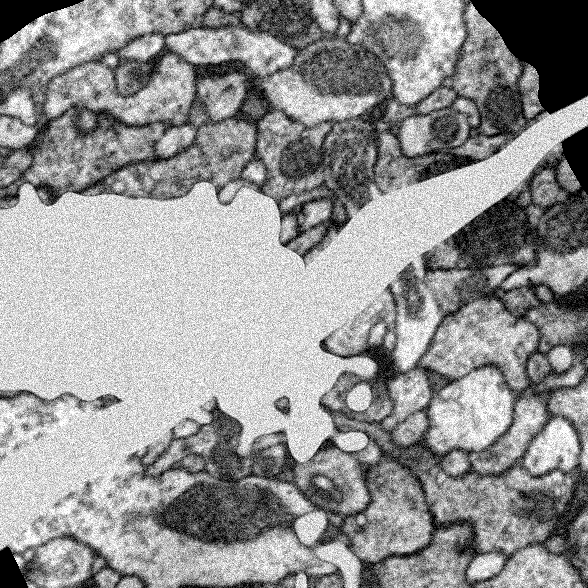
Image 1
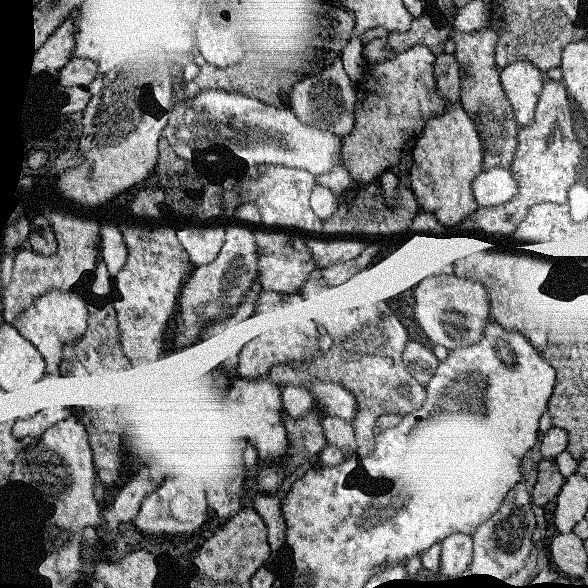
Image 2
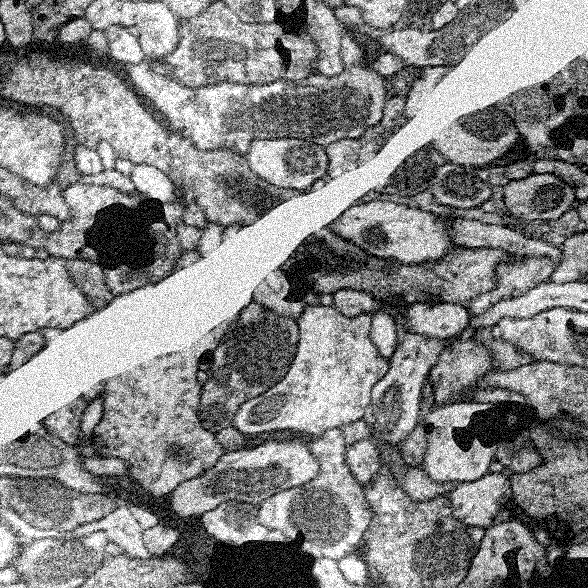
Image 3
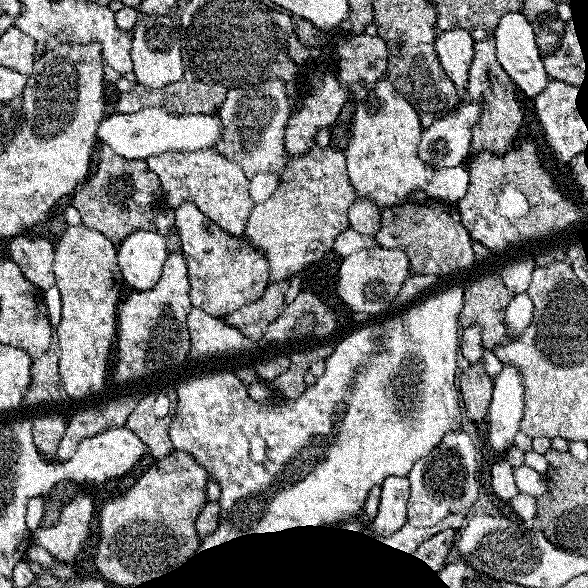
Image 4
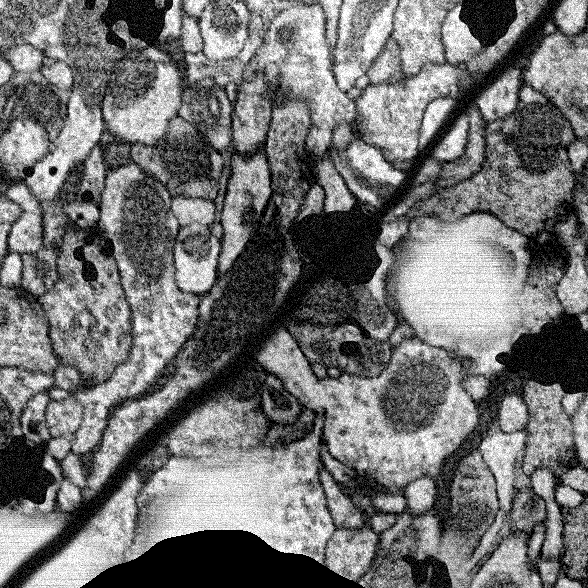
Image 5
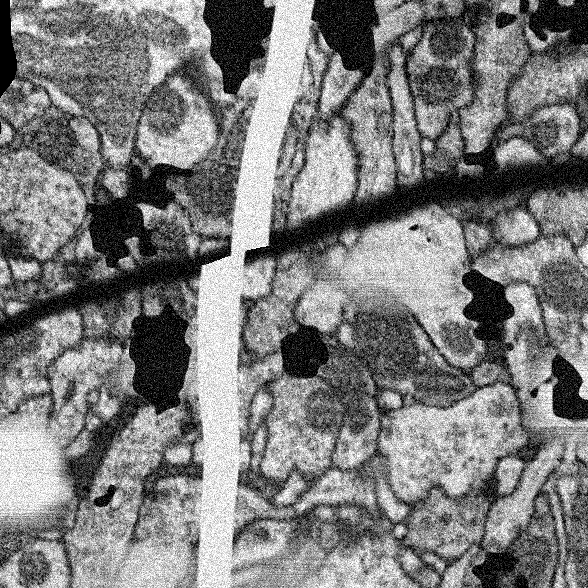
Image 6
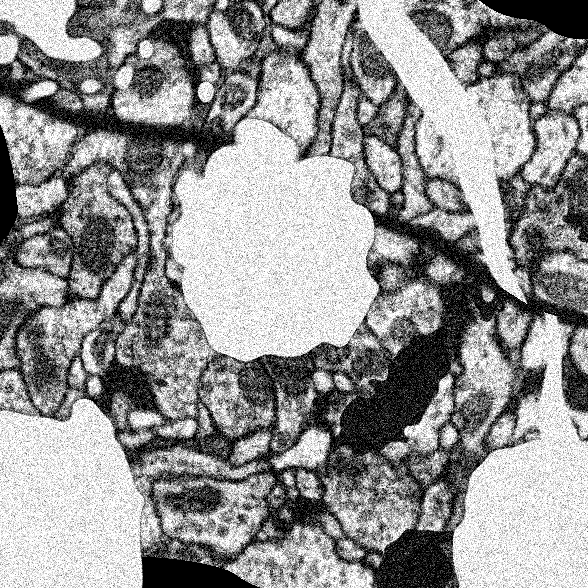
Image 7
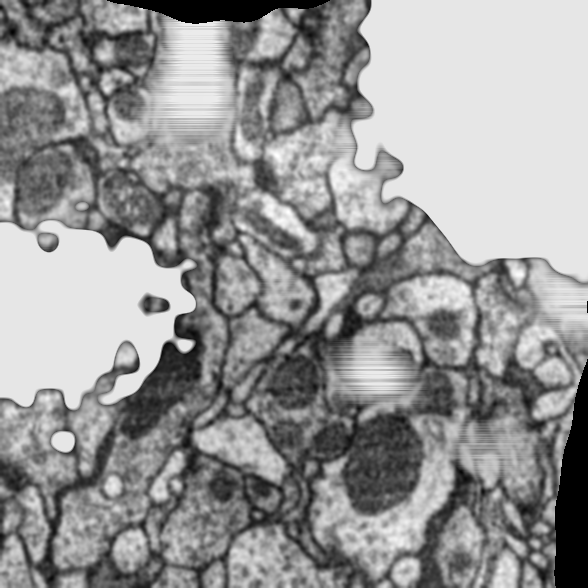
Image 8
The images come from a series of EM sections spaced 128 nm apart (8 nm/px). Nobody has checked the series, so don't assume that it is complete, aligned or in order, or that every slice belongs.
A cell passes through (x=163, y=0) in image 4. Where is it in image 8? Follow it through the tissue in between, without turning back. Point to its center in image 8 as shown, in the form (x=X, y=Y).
(x=110, y=81)

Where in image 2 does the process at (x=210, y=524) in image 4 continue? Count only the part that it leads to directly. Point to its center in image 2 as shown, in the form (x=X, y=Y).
(x=262, y=585)

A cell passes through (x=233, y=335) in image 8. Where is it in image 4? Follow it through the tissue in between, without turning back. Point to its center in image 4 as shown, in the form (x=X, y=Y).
(x=298, y=226)

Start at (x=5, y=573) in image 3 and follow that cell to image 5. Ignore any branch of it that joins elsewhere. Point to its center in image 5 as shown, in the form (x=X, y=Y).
(x=537, y=541)

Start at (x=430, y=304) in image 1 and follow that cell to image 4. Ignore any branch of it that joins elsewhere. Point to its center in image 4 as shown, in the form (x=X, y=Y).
(x=152, y=131)

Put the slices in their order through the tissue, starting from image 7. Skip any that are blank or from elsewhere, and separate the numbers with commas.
7, 6, 3, 5, 8, 1, 2, 4

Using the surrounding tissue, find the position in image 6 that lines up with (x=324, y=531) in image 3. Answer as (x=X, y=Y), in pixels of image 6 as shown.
(x=577, y=284)

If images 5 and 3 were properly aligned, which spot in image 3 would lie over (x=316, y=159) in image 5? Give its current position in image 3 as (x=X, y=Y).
(x=419, y=299)

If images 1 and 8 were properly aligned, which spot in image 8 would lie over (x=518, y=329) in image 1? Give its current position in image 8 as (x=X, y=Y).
(x=319, y=121)

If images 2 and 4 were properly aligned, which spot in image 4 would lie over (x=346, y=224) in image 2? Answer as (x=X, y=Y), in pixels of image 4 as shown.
(x=287, y=204)

